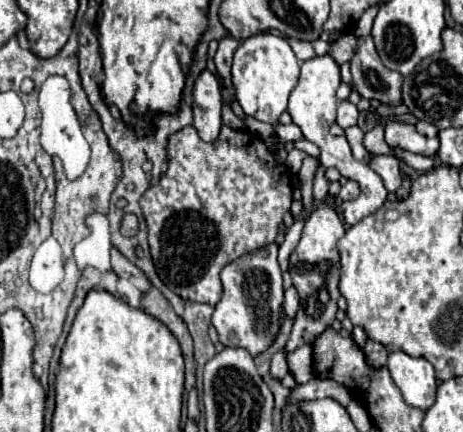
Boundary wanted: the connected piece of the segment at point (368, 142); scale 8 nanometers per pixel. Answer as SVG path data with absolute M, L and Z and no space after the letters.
M373 111L375 113L375 117L377 117L377 125L371 129L371 131L367 131L365 133L365 137L363 137L363 147L369 151L369 153L383 153L383 155L389 155L391 153L391 149L389 149L389 145L385 143L385 139L383 139L383 117L377 113L377 111Z

